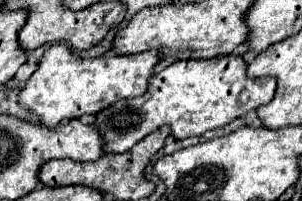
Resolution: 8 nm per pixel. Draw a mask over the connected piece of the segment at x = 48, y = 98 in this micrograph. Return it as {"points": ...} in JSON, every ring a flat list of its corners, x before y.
{"points":[[58,43,44,53,40,67,28,79,20,93,20,105,34,111,46,127,54,127,62,119,78,119,86,113,96,115,120,99,144,95,158,63,158,51,146,51,142,55,102,55,82,59,74,55,66,43]]}

